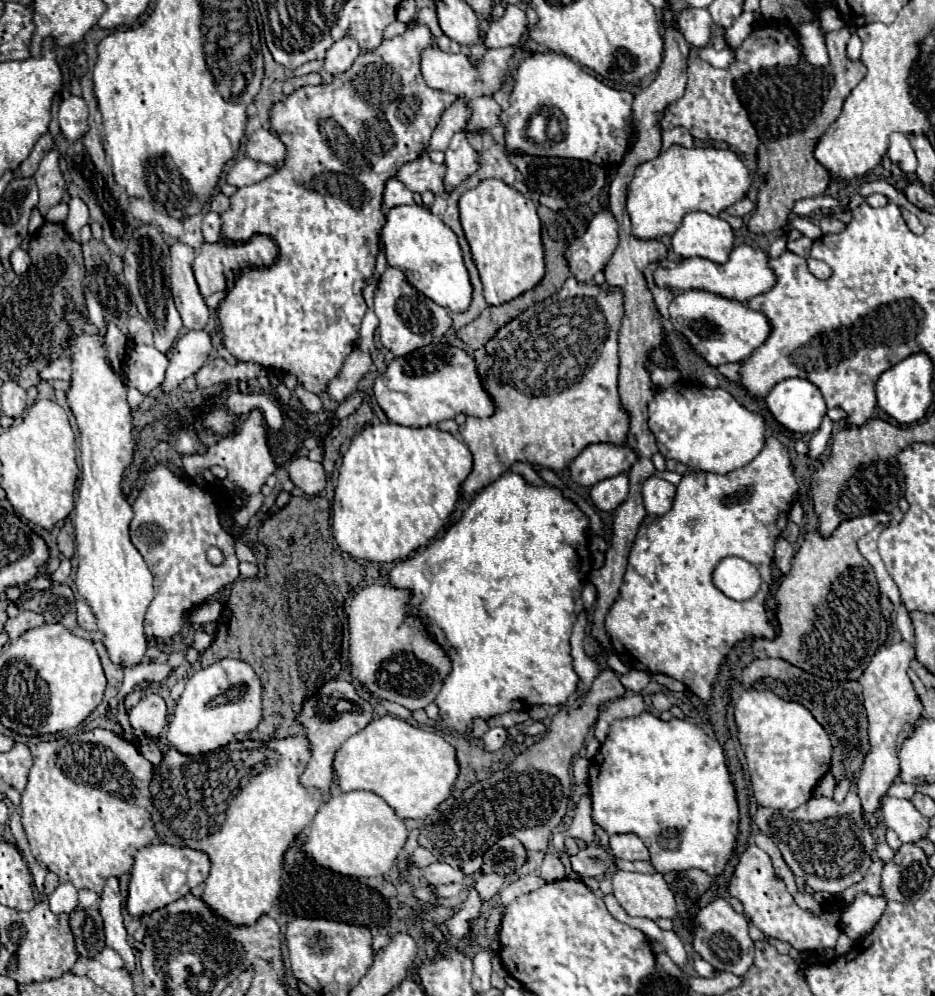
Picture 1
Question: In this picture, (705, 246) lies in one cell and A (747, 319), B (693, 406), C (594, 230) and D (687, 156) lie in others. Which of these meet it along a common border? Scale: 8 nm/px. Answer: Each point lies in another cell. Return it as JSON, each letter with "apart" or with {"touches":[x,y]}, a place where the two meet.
{"A":"apart","B":"apart","C":"apart","D":{"touches":[693,211]}}

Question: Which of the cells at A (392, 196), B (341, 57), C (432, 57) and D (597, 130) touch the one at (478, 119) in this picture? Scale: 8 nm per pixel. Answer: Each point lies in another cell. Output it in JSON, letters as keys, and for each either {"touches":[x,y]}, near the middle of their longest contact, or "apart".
{"A":"apart","B":"apart","C":{"touches":[480,95]},"D":{"touches":[502,128]}}

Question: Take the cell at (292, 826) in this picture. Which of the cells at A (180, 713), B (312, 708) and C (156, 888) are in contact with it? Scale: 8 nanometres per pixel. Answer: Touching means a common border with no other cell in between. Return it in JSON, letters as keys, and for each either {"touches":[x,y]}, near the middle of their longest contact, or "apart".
{"A":{"touches":[203,752]},"B":{"touches":[303,771]},"C":{"touches":[192,850]}}

